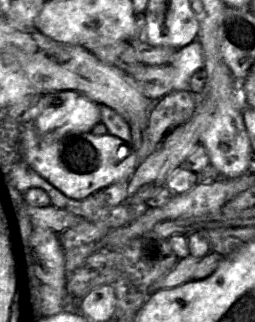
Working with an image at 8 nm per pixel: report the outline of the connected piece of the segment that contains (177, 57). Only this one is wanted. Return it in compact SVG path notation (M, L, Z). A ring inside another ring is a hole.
M198 39L176 49L169 64L175 68L172 91L190 90L192 74L204 68L204 54Z

